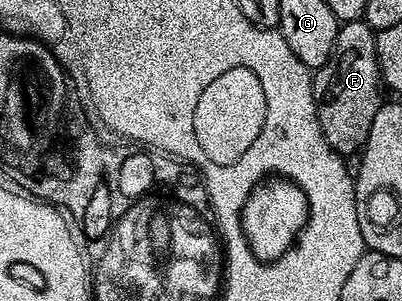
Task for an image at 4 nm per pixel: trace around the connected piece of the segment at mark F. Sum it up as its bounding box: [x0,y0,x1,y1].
[313,19,384,156]

